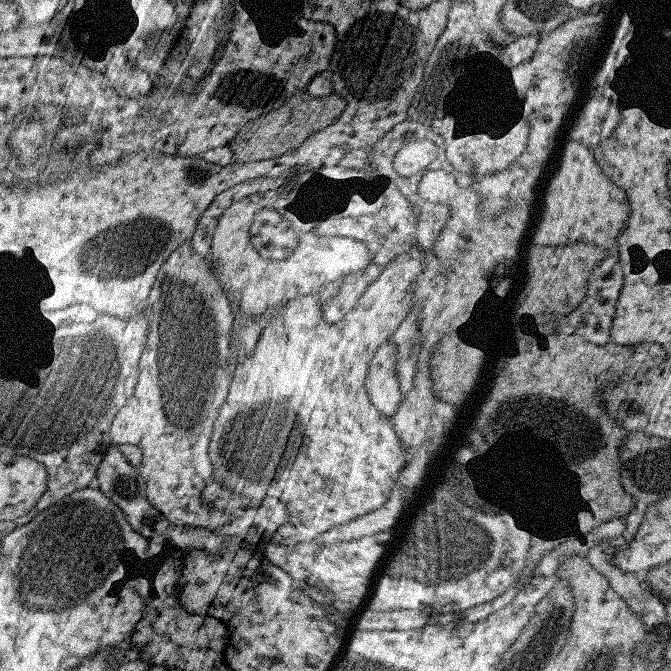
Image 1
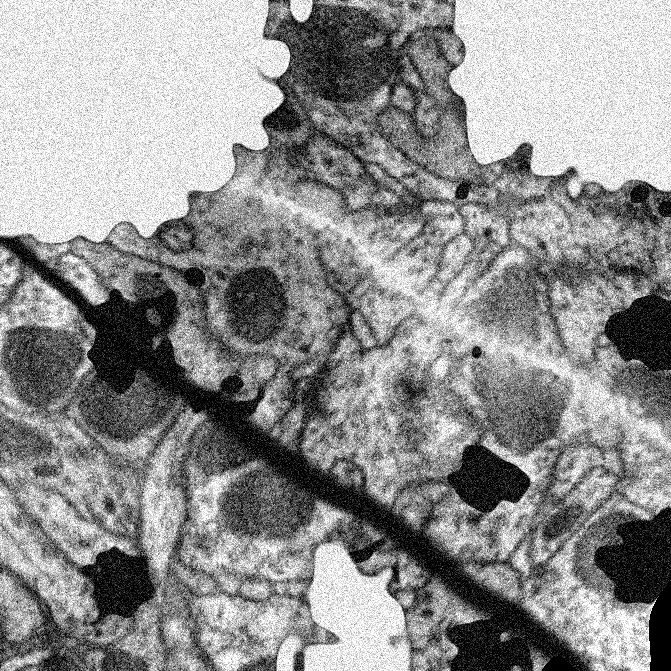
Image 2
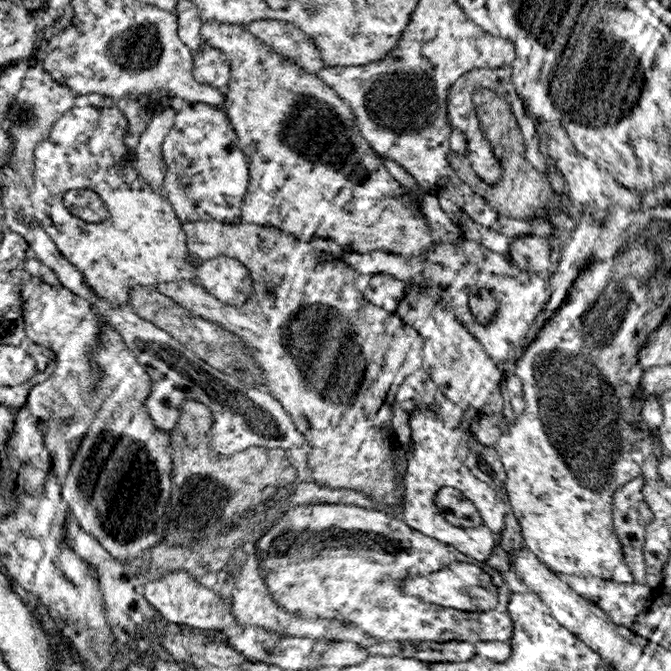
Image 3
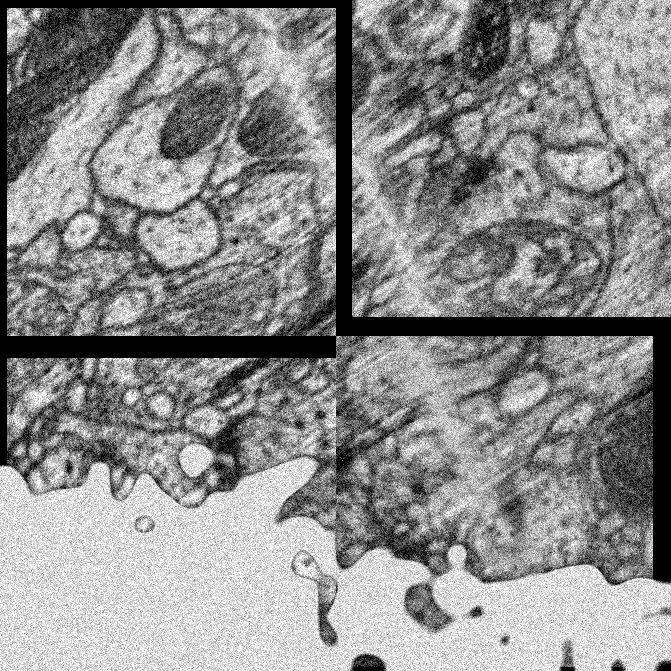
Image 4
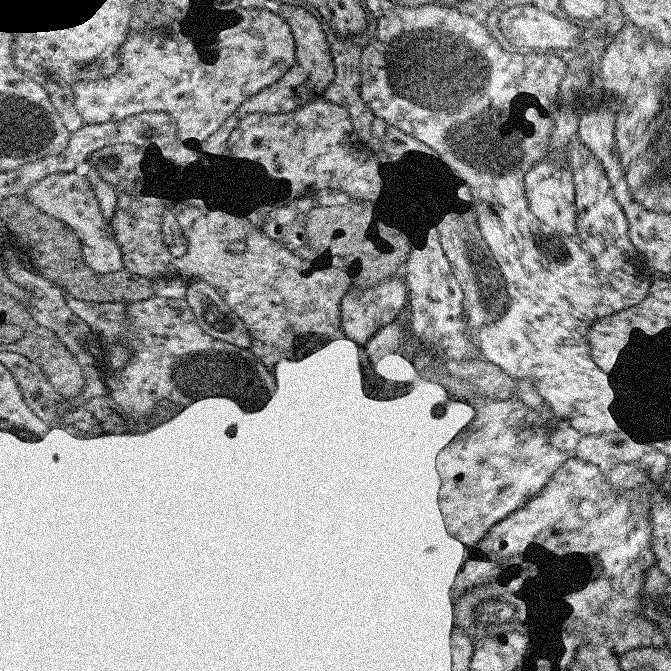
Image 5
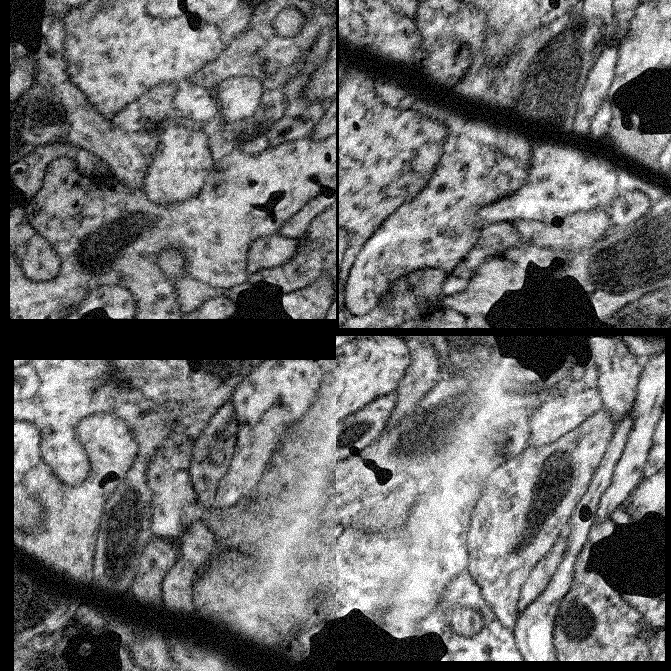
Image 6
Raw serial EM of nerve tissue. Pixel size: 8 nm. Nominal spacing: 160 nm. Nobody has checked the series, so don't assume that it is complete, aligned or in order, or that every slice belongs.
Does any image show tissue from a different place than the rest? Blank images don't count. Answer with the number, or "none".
4

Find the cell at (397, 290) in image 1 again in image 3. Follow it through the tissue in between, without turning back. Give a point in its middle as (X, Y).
(440, 460)

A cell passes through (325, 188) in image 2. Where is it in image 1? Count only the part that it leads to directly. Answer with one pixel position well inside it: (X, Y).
(415, 156)

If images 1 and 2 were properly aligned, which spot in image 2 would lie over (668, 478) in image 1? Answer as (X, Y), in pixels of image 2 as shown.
(16, 453)

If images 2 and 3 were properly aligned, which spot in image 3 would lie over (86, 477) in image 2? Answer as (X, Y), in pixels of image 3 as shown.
(151, 590)

